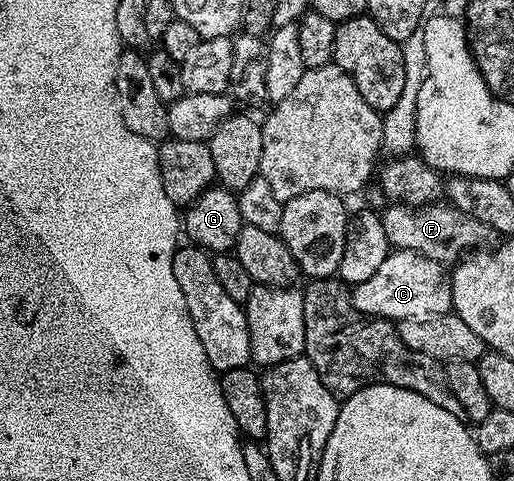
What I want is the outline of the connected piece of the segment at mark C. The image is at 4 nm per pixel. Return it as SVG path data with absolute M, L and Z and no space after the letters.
M404 248L388 251L385 262L365 282L350 289L351 307L367 318L382 318L392 322L403 319L425 319L427 316L449 312L443 304L443 287L449 283L444 265L433 258L425 258Z

